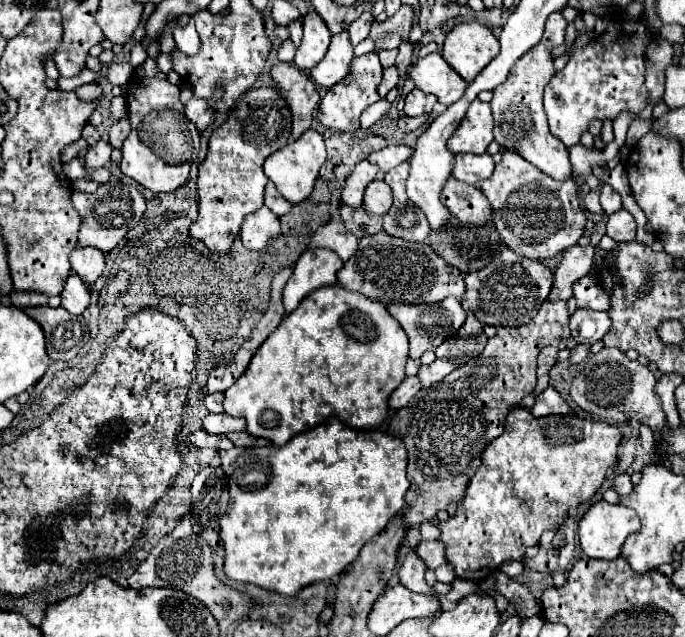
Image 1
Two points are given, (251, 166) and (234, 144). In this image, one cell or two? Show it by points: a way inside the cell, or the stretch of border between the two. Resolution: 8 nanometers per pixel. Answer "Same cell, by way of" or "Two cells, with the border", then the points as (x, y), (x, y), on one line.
Same cell, by way of (246, 157)

